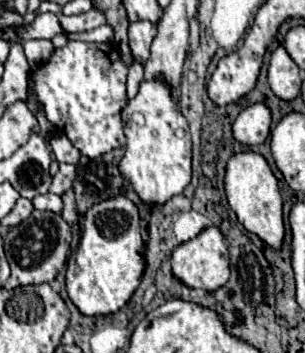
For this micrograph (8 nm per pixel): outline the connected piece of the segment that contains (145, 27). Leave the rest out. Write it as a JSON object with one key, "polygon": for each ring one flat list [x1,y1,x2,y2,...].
{"polygon":[[132,22,128,28,130,36,130,50,138,64,146,64,146,58,150,56,150,42,154,40,156,26,150,22]]}

